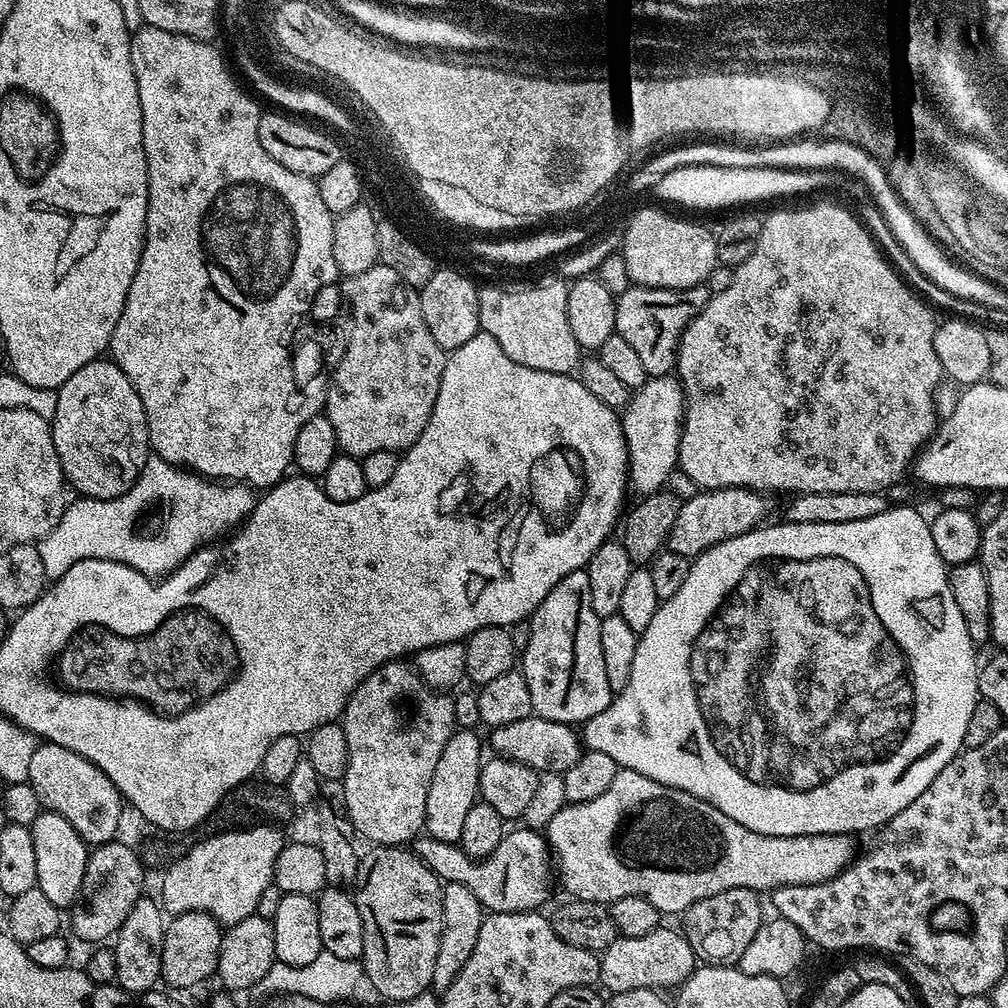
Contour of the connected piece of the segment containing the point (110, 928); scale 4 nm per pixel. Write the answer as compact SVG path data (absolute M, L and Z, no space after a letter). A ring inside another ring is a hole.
M113 842L111 844L101 844L93 847L88 854L86 862L86 874L82 878L82 886L76 900L70 909L72 915L72 932L80 940L100 940L96 942L104 942L107 938L115 937L116 932L122 926L122 922L126 922L126 914L130 914L130 910L134 906L134 902L138 902L142 898L140 887L144 884L144 875L146 869L140 863L140 858L135 847L127 848L121 842Z

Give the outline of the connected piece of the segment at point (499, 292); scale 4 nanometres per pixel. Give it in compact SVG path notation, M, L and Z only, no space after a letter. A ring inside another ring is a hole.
M555 279L549 284L520 284L517 288L503 288L500 284L485 283L477 292L480 331L490 334L490 338L494 338L494 342L498 342L502 350L506 350L508 357L522 366L568 374L579 365L582 349L578 342L574 342L574 334L570 331L570 318L566 318L568 284L563 279Z

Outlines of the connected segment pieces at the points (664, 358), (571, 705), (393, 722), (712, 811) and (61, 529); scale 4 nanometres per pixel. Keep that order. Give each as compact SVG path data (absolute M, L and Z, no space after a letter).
M707 283L699 284L693 288L683 288L682 290L633 286L628 288L621 296L616 297L616 309L614 310L616 335L626 338L626 343L636 351L649 378L667 376L676 367L680 339L686 330L686 326L690 326L692 319L702 311L706 302L710 302L711 297L712 292L708 289Z
M581 570L566 574L530 617L530 642L522 649L518 660L530 686L530 702L535 715L583 726L594 714L602 714L614 698L610 682L606 679L606 661L602 659L602 638L598 635L600 621L590 603L590 578Z
M397 658L371 672L344 707L348 765L342 787L346 819L373 845L404 846L425 831L430 781L446 742L458 728L452 698L433 690L411 663Z
M620 768L614 774L614 782L610 782L609 788L604 793L598 794L598 798L594 798L594 802L565 803L564 808L558 810L558 814L554 814L554 818L550 818L546 829L546 839L554 857L554 868L558 873L559 883L560 880L564 883L569 897L610 906L618 898L637 896L638 898L646 898L646 902L650 902L650 906L654 906L661 914L668 914L668 912L683 914L694 902L698 902L702 898L710 898L710 894L722 894L731 888L748 888L757 894L768 894L772 889L781 888L784 884L786 886L821 884L834 879L858 855L858 847L856 848L855 842L852 841L855 839L851 835L767 836L766 834L758 834L754 830L746 830L746 826L734 822L734 818L726 818L726 814L722 814L722 810L710 806L710 802L702 802L702 798L694 798L694 794L686 794L686 790L662 786L662 782L654 782L654 778L646 778L646 774L638 774L629 768Z
M150 458L130 490L117 500L69 503L65 507L58 526L38 544L44 573L54 581L74 562L98 558L117 560L144 576L163 578L197 548L219 541L243 524L256 501L253 489L243 484L217 482L166 460Z

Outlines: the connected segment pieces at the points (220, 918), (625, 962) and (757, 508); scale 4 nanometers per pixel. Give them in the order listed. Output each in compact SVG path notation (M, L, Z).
M259 824L256 828L220 830L217 836L208 836L197 844L193 843L185 856L173 860L163 869L164 881L160 884L158 900L165 913L205 912L221 926L231 926L242 922L247 916L256 915L258 898L262 898L262 890L266 890L266 886L272 883L274 862L286 843L286 837L280 832L283 831L279 827Z
M667 926L650 930L650 934L642 934L642 938L630 938L617 935L614 942L605 952L599 953L599 983L608 987L609 993L622 990L638 990L639 988L655 988L657 990L679 989L690 974L698 967L698 957L683 931Z
M709 488L695 494L697 496L685 499L681 503L678 518L674 521L674 530L670 530L666 548L674 554L682 554L689 558L701 556L706 550L718 546L718 542L738 538L738 534L751 532L753 528L763 525L769 519L769 497L752 488Z

